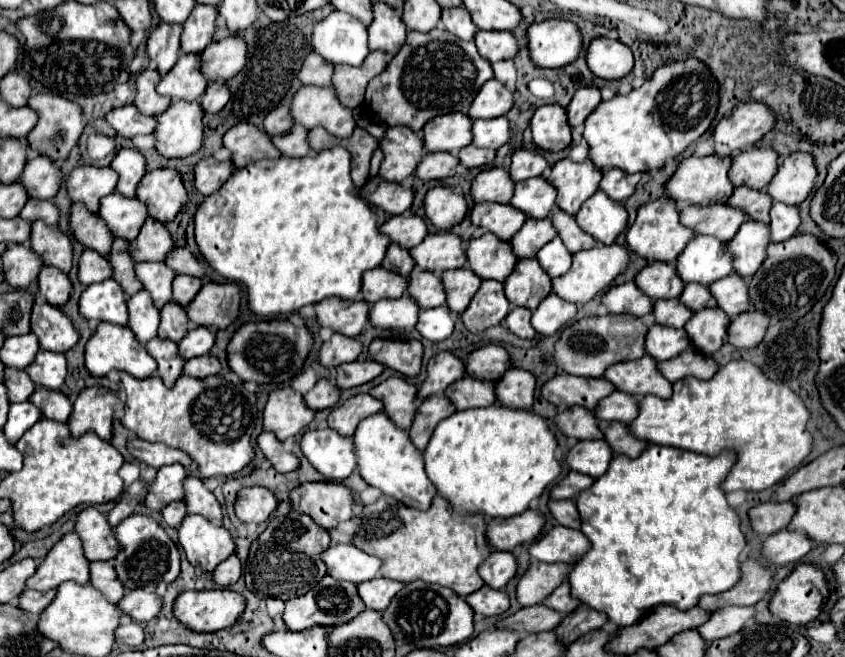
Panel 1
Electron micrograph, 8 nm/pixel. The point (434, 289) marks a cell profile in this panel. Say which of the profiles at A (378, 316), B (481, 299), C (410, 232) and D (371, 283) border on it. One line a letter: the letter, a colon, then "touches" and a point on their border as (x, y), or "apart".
A: touches (415, 300)
B: apart
C: apart
D: touches (407, 285)

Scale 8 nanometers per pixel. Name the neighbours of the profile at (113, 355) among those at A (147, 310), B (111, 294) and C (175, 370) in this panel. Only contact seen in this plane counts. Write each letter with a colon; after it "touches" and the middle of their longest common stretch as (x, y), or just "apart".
A: touches (135, 335)
B: touches (114, 323)
C: touches (152, 357)

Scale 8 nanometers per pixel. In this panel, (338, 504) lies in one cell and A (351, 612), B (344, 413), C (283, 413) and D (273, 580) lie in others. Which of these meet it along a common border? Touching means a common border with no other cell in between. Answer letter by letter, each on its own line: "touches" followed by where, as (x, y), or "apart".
A: apart
B: apart
C: apart
D: touches (312, 519)

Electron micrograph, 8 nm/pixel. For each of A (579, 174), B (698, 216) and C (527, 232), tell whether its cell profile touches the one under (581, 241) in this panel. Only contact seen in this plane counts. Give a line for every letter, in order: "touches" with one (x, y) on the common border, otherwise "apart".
A: touches (564, 210)
B: apart
C: touches (553, 225)

